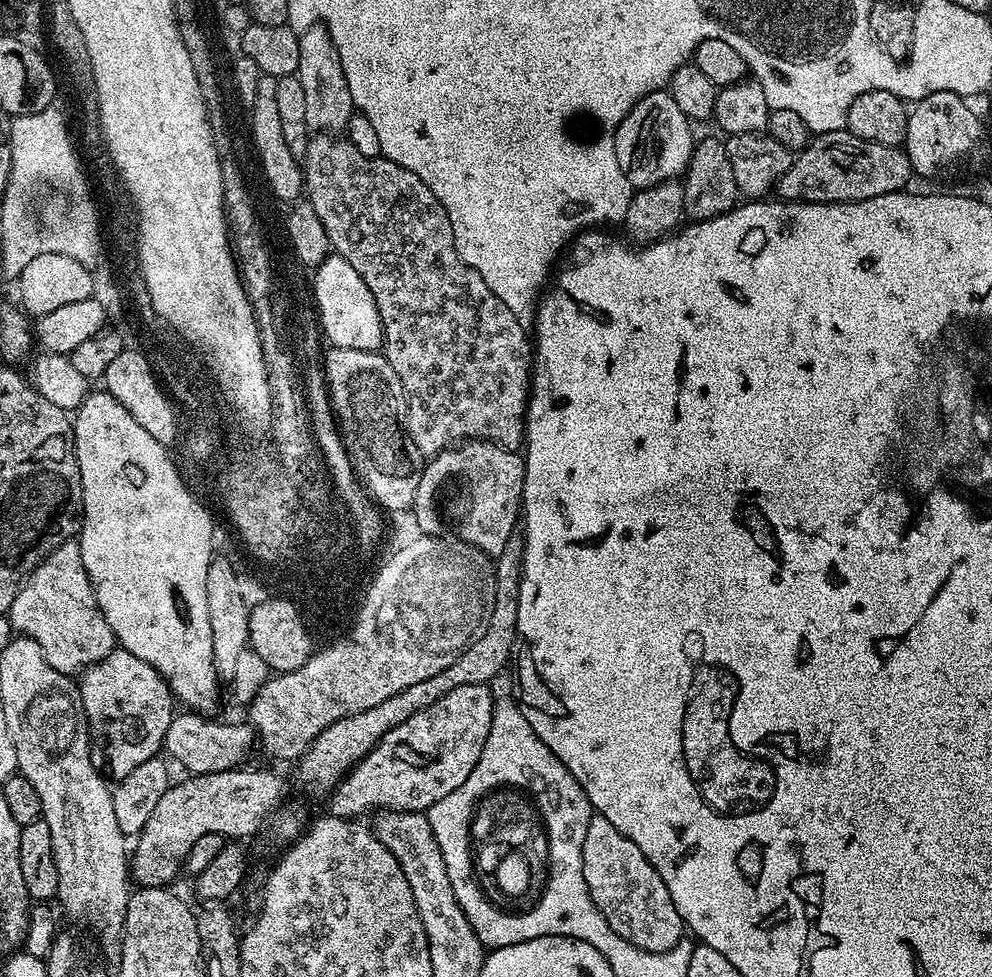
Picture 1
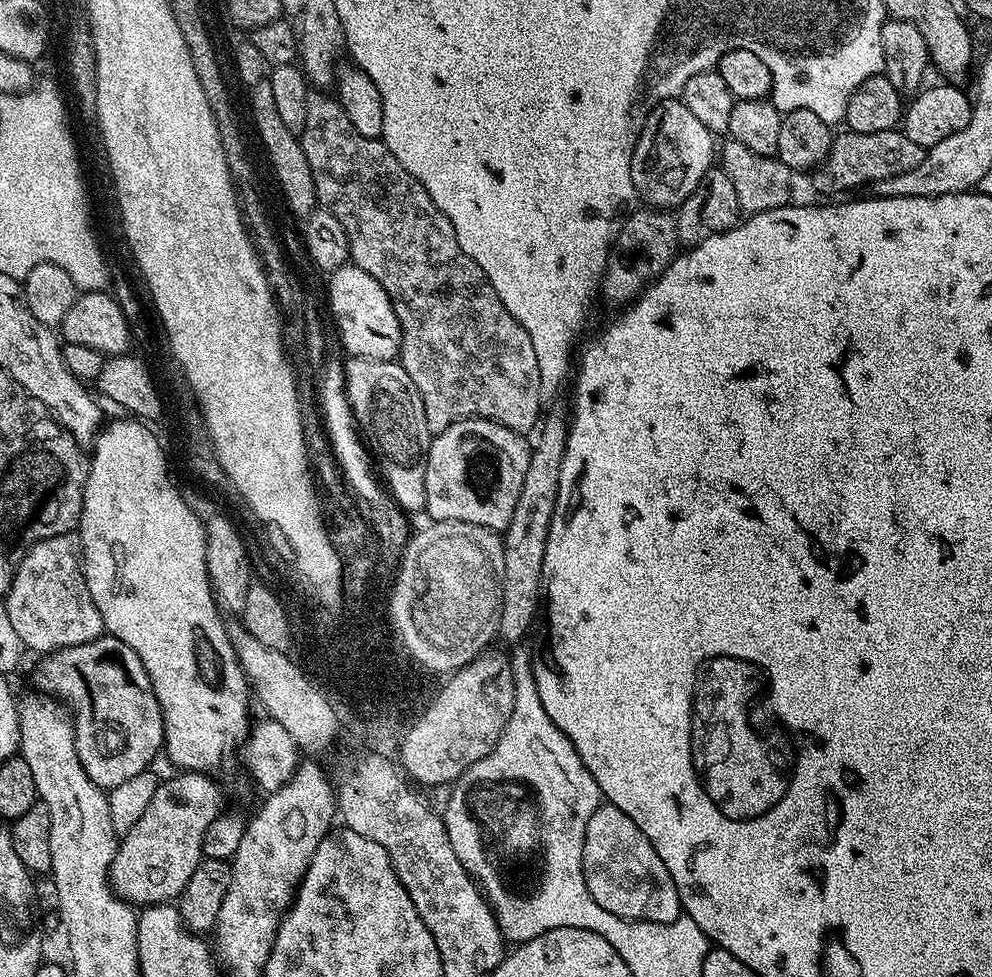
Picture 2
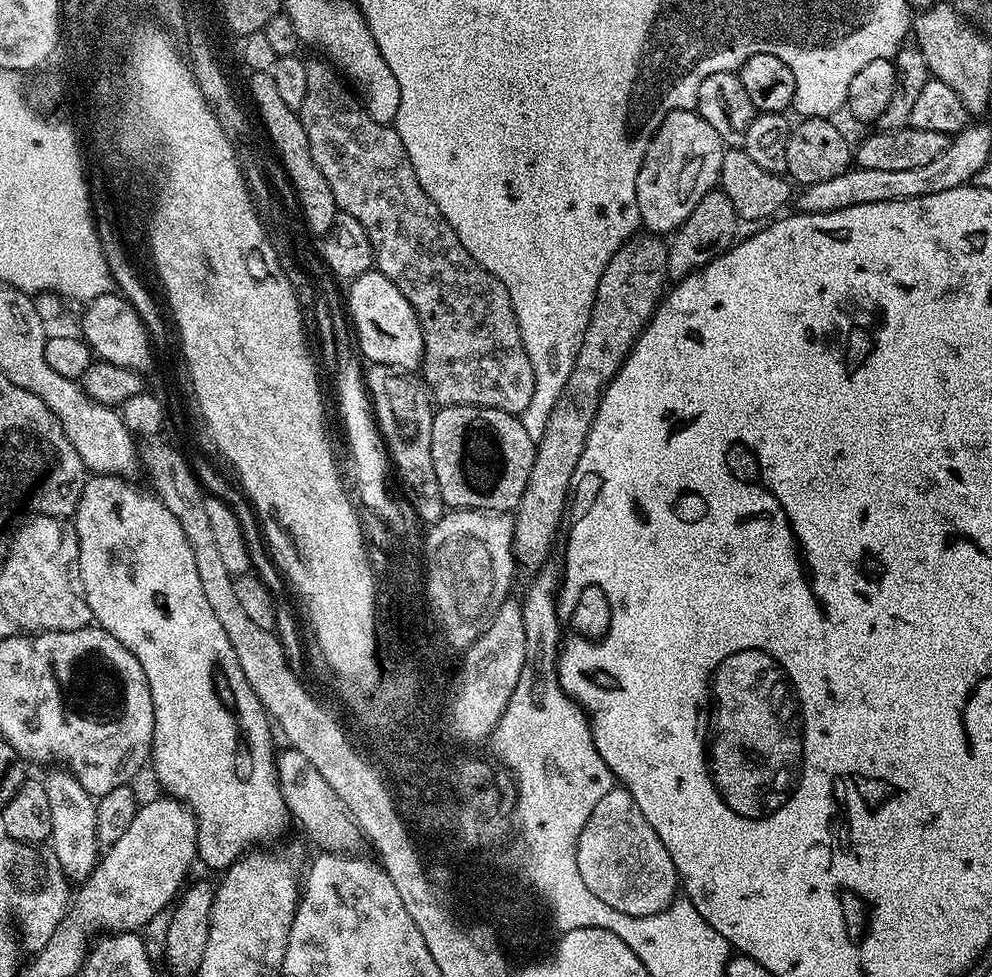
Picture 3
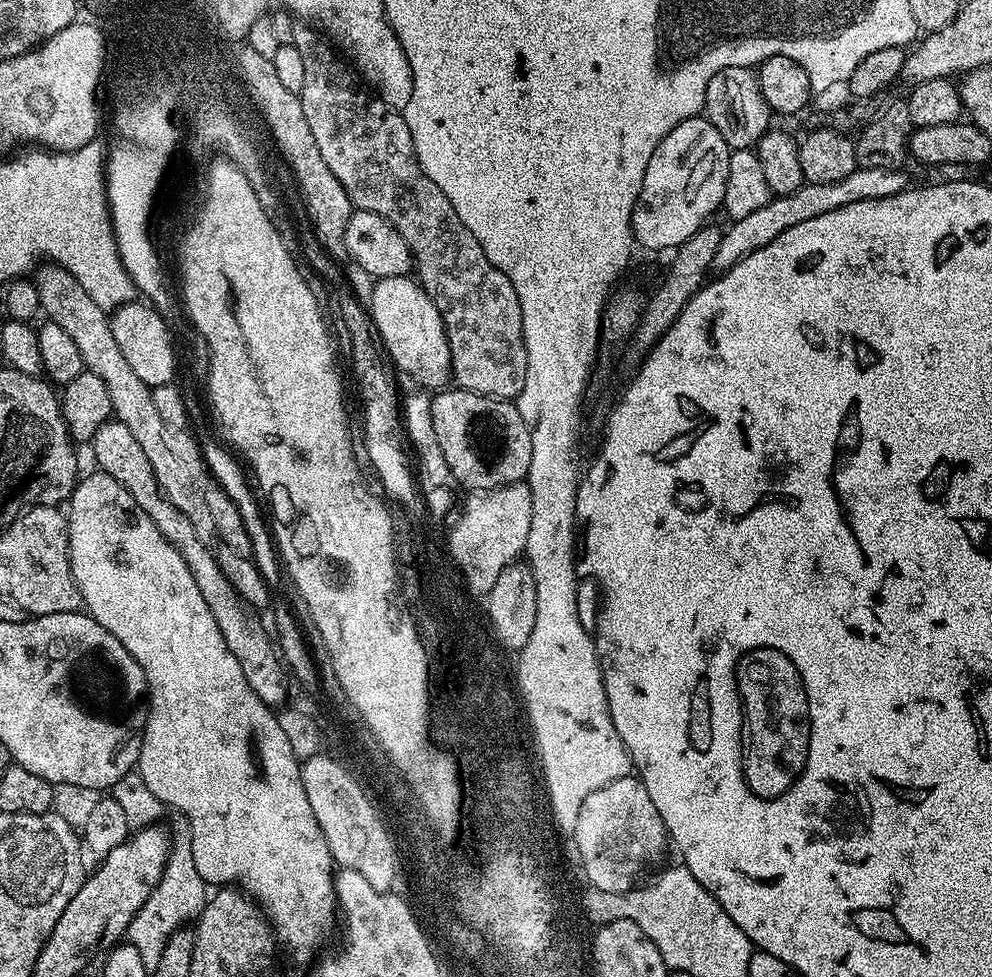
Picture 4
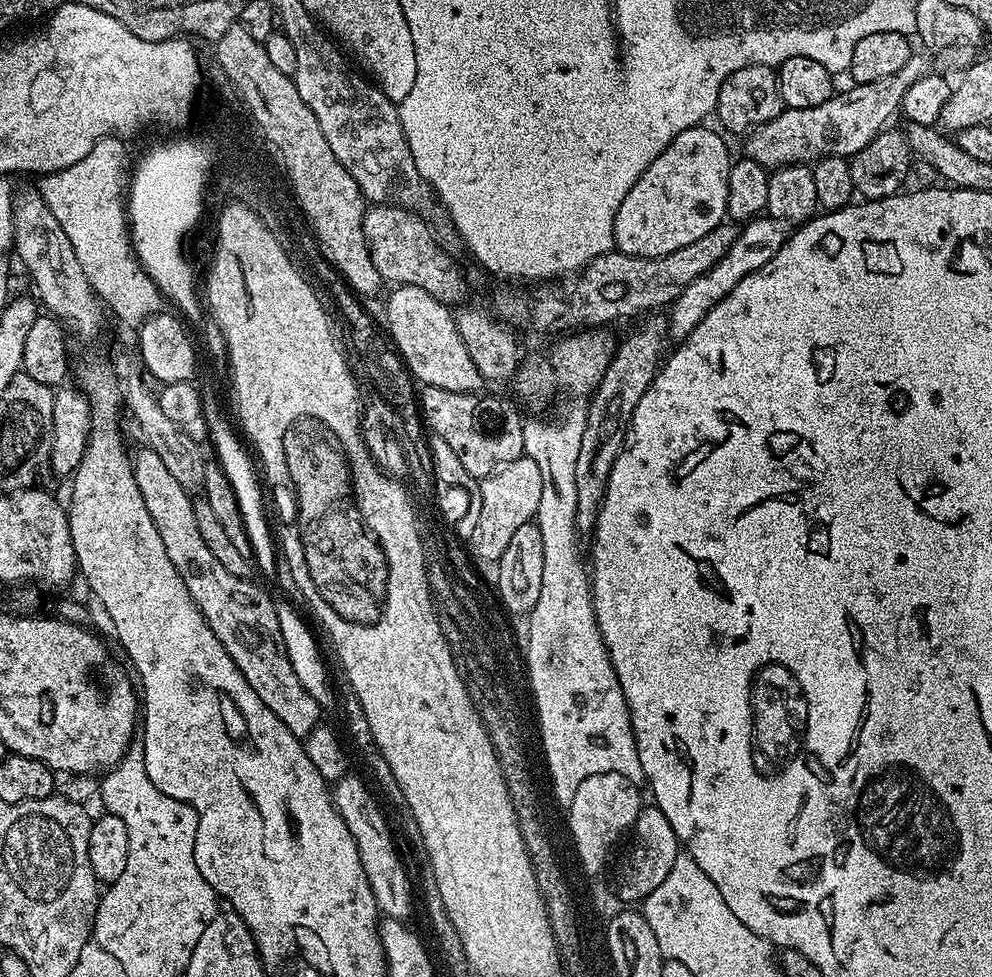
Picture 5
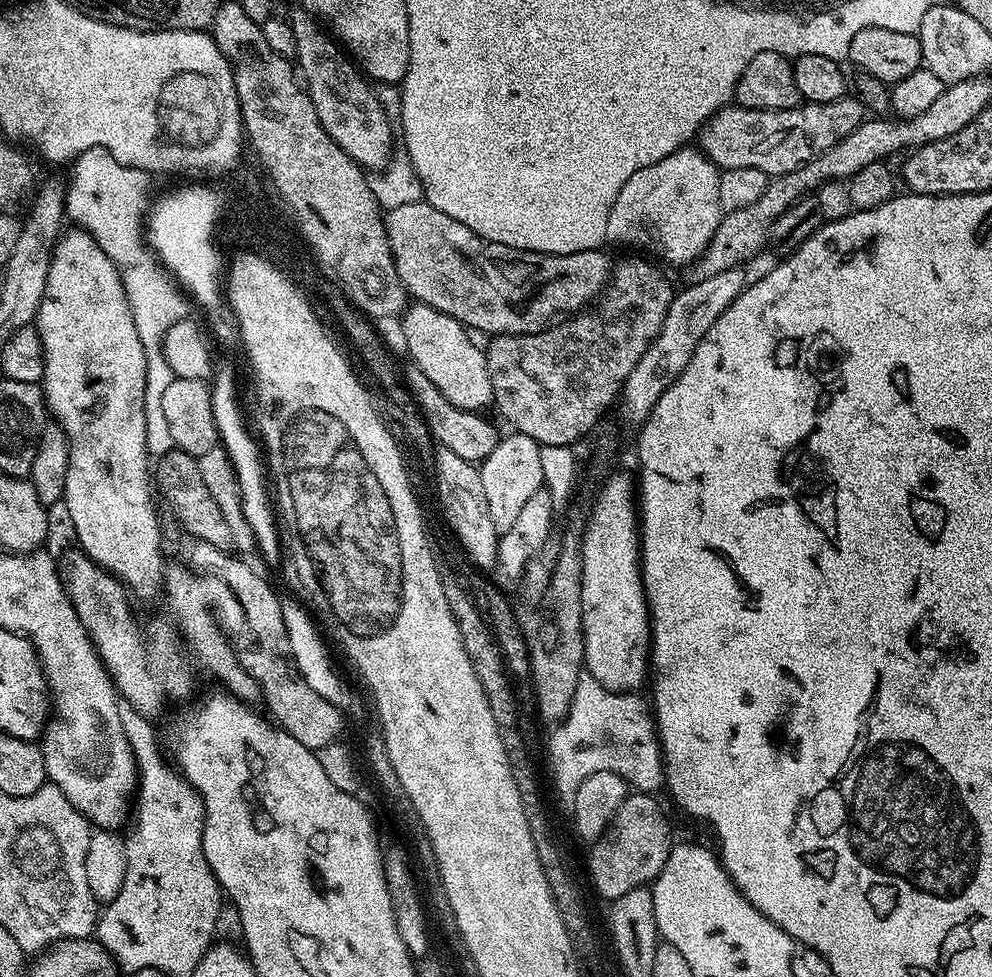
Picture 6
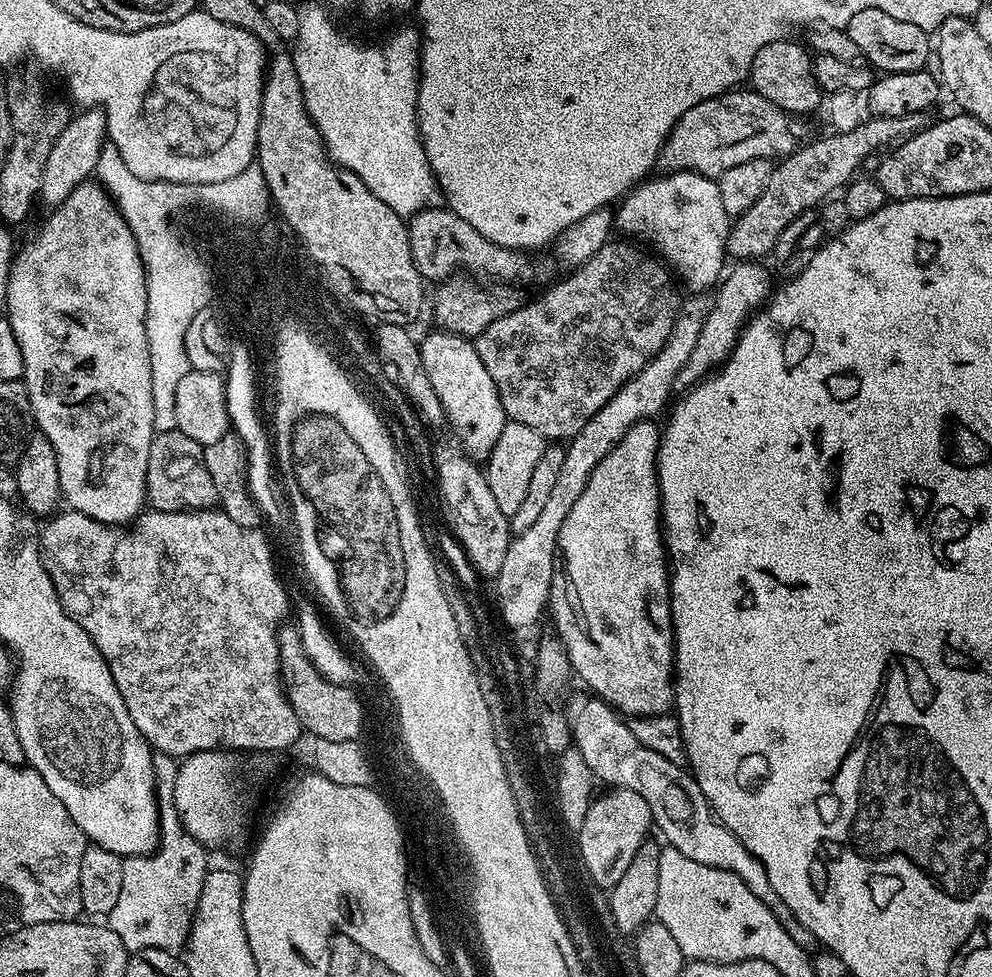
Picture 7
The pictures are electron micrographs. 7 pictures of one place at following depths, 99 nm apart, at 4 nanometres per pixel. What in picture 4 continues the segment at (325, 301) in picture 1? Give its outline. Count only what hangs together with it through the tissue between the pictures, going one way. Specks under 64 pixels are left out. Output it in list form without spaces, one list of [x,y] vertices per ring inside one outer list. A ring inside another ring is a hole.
[[[408,274],[382,277],[372,285],[370,317],[387,359],[416,383],[413,385],[424,390],[443,389],[452,380],[452,359],[438,306]]]

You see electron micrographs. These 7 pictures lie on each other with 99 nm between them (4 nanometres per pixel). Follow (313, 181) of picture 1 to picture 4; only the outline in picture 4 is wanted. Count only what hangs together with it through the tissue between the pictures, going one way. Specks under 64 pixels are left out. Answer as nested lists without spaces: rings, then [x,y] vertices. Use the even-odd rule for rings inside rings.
[[[296,22],[293,28],[292,44],[298,50],[306,70],[302,90],[298,93],[302,111],[306,113],[306,122],[314,133],[314,142],[318,142],[318,151],[322,153],[326,166],[330,166],[330,174],[342,182],[346,194],[352,199],[353,209],[380,215],[405,240],[414,261],[415,279],[434,306],[438,306],[438,314],[442,316],[450,346],[452,380],[468,392],[494,396],[498,400],[512,400],[526,382],[526,346],[522,330],[522,306],[510,278],[506,278],[502,270],[488,261],[482,246],[478,246],[478,238],[474,238],[474,234],[462,226],[462,218],[454,214],[450,198],[446,198],[446,194],[442,194],[442,190],[438,190],[438,186],[434,186],[434,182],[430,182],[422,170],[410,138],[410,126],[406,126],[403,115],[386,101],[372,94],[367,96],[362,89],[356,88],[348,73],[349,65],[315,27]]]

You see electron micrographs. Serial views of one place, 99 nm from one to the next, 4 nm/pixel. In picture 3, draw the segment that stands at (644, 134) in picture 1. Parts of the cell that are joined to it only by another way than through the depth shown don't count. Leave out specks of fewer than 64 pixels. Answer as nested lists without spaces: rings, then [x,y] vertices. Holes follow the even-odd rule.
[[[685,110],[666,117],[652,135],[646,158],[638,170],[636,201],[641,225],[652,234],[671,234],[680,228],[694,214],[694,206],[719,185],[725,151],[724,141],[699,112]]]

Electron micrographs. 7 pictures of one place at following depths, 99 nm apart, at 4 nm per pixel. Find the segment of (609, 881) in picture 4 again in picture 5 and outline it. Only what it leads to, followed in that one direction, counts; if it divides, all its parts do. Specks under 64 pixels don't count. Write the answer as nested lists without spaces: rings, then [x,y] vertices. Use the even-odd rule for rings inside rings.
[[[617,772],[610,774],[594,774],[574,790],[574,798],[566,815],[566,826],[572,835],[571,847],[580,847],[587,870],[605,871],[608,855],[612,847],[620,840],[620,835],[627,833],[635,824],[642,807],[637,781],[626,778]]]

